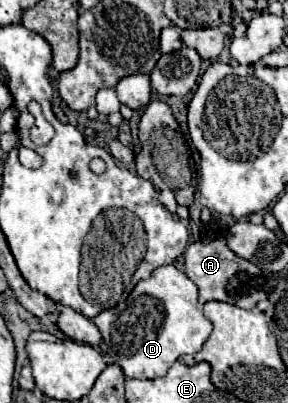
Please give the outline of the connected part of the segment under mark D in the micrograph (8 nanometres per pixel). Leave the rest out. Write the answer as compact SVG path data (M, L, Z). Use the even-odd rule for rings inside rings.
M173 264L159 266L147 280L139 280L125 300L127 308L115 306L103 310L93 318L101 330L107 354L119 364L127 378L159 378L165 376L171 364L185 356L195 354L209 338L213 324L203 316L197 304L197 286Z

